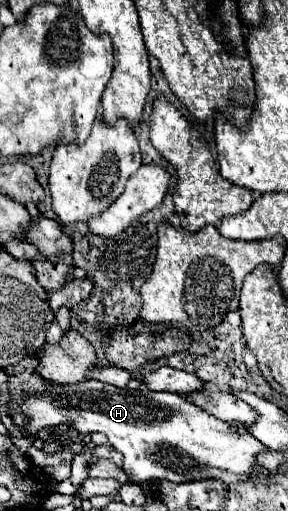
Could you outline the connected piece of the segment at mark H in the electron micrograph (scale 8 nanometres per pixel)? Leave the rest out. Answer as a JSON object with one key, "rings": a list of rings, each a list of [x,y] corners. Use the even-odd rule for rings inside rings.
{"rings":[[[82,381],[74,385],[50,385],[44,393],[26,393],[26,399],[20,405],[20,411],[26,415],[26,423],[18,429],[32,439],[38,439],[38,433],[46,427],[68,425],[78,435],[90,435],[94,431],[104,433],[114,449],[124,455],[124,469],[130,475],[132,483],[144,483],[150,479],[168,479],[172,483],[186,483],[196,479],[220,479],[224,483],[236,483],[248,479],[256,467],[256,455],[266,447],[254,439],[250,433],[238,435],[230,429],[228,423],[212,417],[210,413],[188,403],[182,395],[176,393],[156,393],[148,389],[118,389],[102,381]]]}

